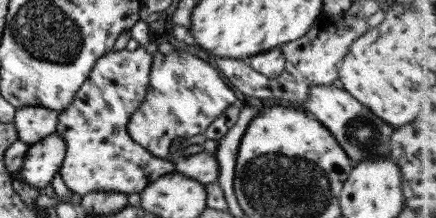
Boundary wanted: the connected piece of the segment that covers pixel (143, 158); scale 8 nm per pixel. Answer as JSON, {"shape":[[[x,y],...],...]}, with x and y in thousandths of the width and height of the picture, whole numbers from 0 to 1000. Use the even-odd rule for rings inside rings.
{"shape":[[[330,78],[310,106],[296,151],[317,193],[317,220],[310,234],[261,229],[225,261],[220,294],[195,358],[195,381],[186,385],[172,445],[158,468],[156,495],[133,523],[128,606],[149,642],[154,679],[133,789],[165,885],[181,885],[188,904],[211,876],[266,876],[294,894],[296,885],[319,885],[372,803],[404,784],[397,729],[356,720],[326,665],[310,656],[294,615],[289,573],[296,564],[296,541],[330,468],[342,381],[344,298],[353,257],[335,220],[346,197],[349,151]]]}

